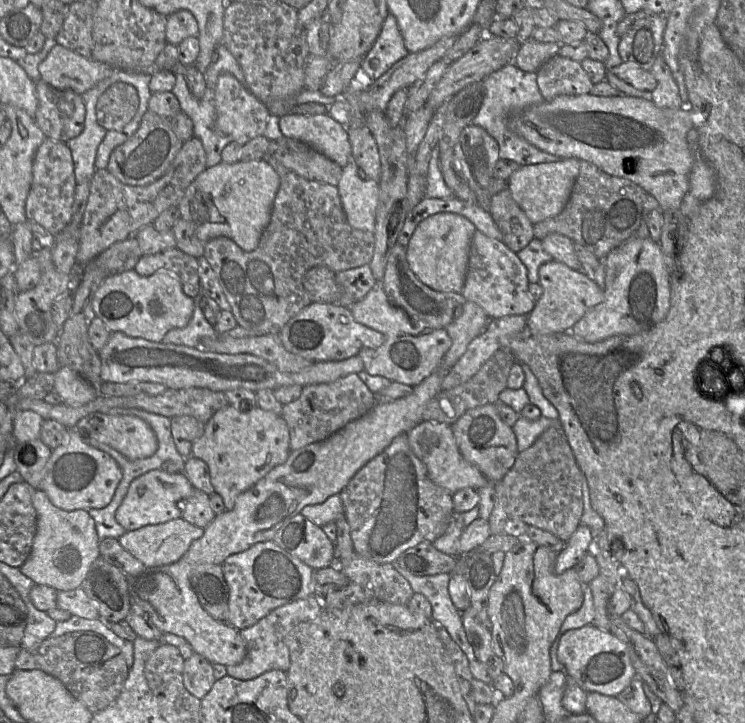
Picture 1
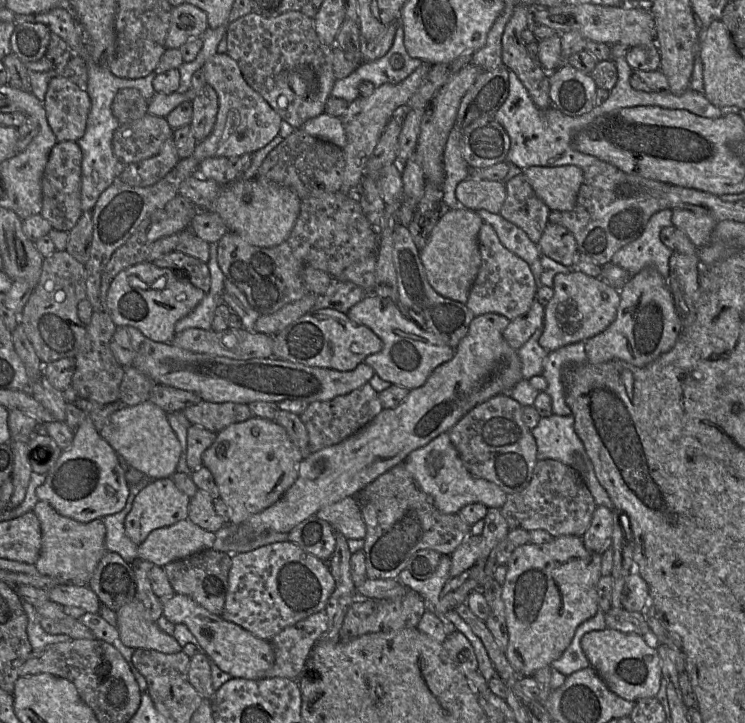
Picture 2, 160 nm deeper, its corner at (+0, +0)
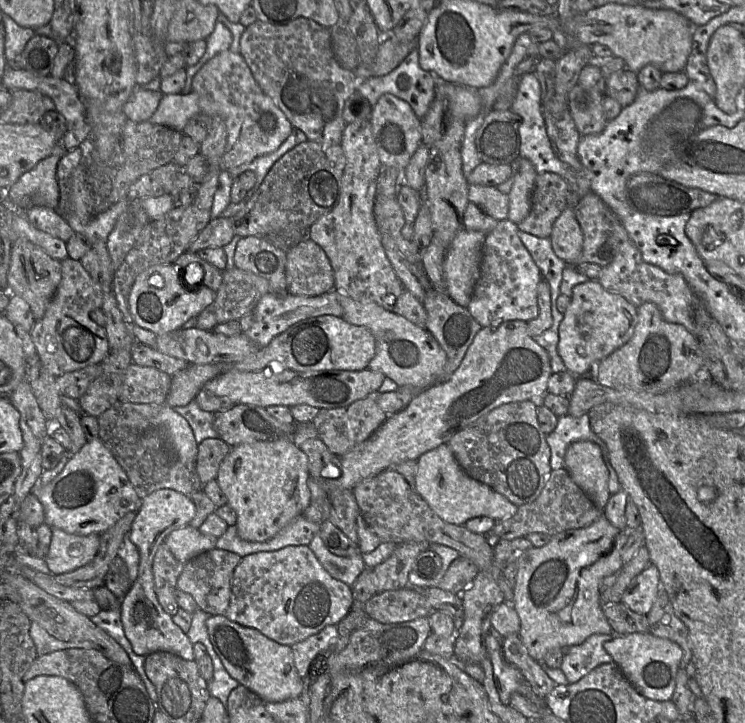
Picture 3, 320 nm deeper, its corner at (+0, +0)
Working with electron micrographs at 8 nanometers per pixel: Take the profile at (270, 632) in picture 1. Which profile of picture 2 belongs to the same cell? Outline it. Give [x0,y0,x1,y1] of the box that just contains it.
[266,610,328,680]

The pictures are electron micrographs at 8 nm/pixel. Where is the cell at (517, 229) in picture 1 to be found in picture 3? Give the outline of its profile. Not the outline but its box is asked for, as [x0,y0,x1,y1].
[517,172,569,238]

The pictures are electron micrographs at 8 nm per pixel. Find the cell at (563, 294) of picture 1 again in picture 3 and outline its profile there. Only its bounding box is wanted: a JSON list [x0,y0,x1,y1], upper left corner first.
[557,279,637,378]

